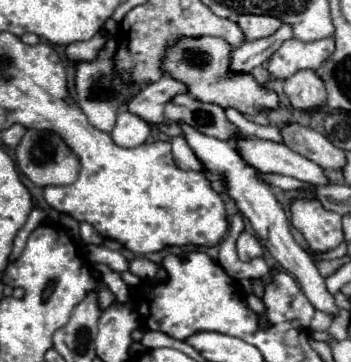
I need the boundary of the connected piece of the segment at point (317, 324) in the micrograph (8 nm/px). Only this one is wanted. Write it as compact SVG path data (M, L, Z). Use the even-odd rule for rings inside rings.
M316 310L316 314L314 314L314 318L312 318L312 324L310 324L310 328L312 330L318 330L318 332L324 332L326 328L330 328L330 324L332 324L332 316L328 316L326 312L320 312L320 310Z

